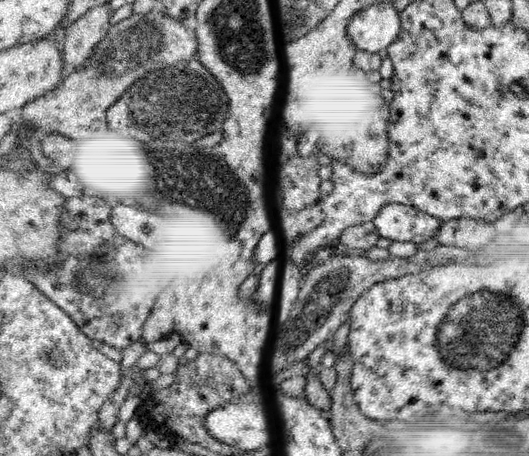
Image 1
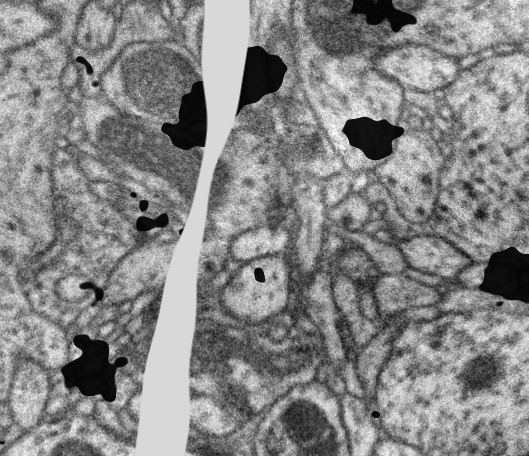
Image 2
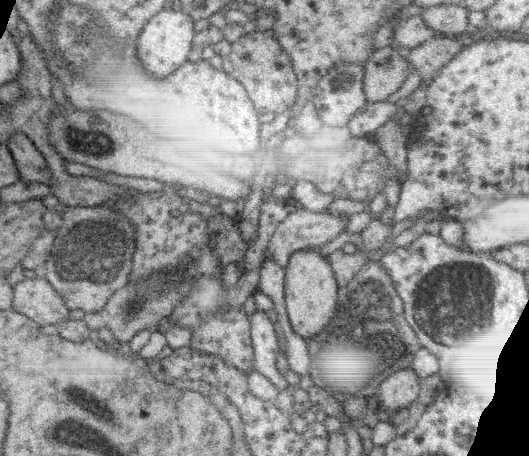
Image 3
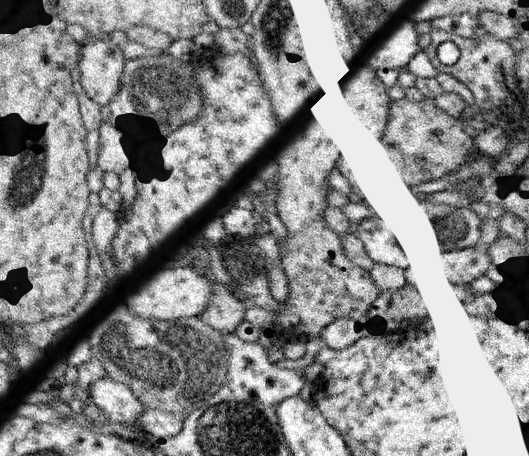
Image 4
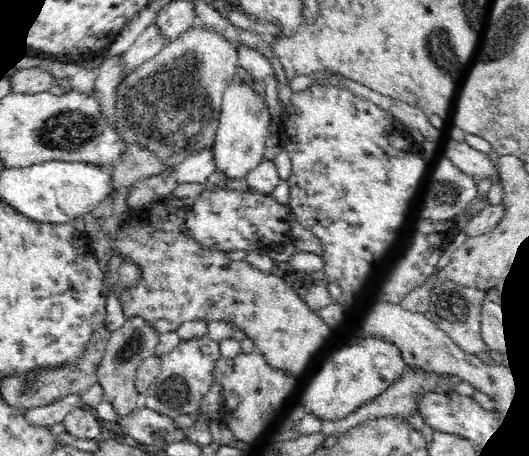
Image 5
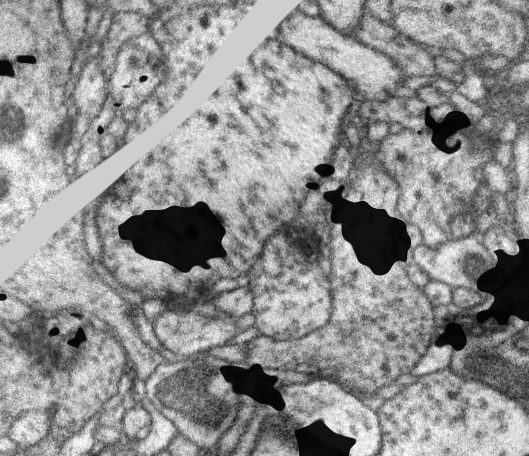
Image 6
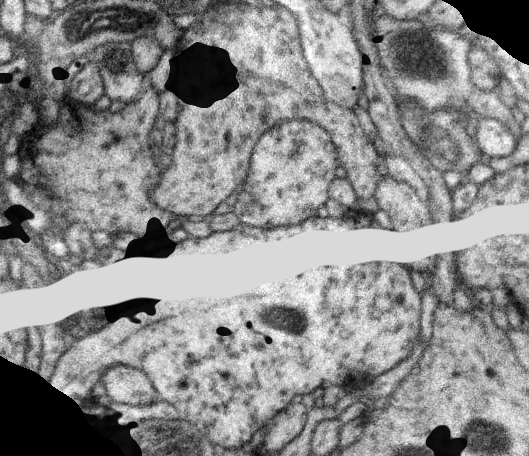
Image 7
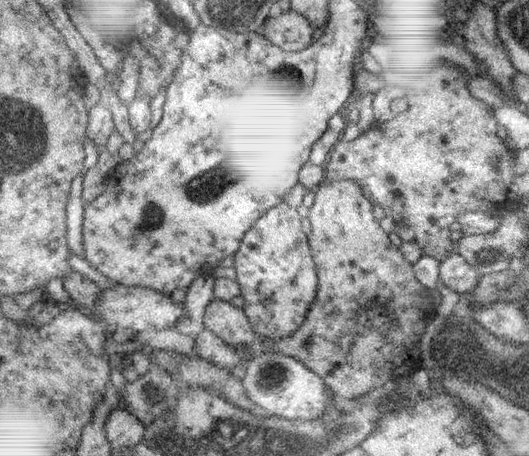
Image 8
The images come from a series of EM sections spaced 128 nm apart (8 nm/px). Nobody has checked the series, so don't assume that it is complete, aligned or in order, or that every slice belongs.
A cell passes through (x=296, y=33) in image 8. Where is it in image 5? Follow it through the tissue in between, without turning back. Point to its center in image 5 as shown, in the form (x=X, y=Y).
(x=332, y=381)

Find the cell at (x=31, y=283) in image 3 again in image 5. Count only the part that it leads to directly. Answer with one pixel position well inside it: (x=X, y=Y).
(x=474, y=165)

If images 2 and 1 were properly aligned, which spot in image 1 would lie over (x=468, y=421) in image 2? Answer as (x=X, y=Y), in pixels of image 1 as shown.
(x=475, y=385)

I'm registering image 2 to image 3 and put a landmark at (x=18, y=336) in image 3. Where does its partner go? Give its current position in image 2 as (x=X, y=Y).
(x=65, y=35)

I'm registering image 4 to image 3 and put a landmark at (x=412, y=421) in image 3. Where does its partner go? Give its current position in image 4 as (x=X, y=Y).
(x=103, y=426)

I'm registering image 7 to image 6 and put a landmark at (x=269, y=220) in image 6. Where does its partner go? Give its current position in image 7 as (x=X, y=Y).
(x=264, y=235)

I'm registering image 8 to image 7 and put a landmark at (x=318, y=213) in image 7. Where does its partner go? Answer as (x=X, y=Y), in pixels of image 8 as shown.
(x=232, y=255)

